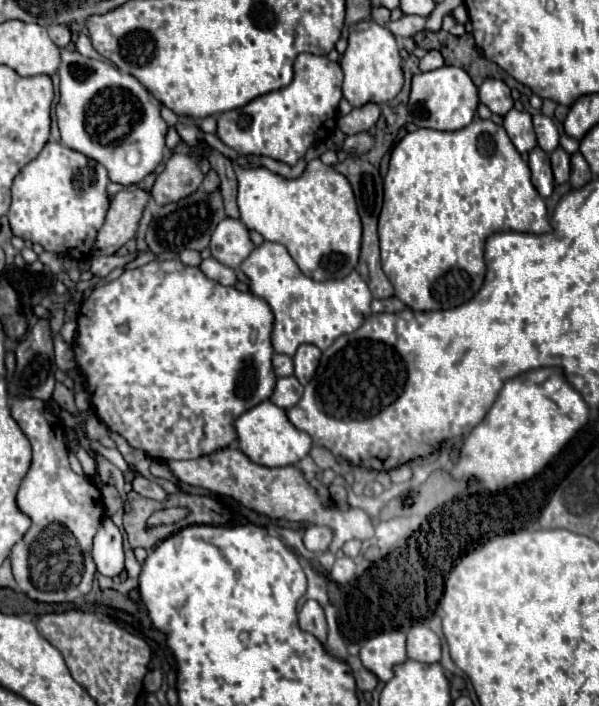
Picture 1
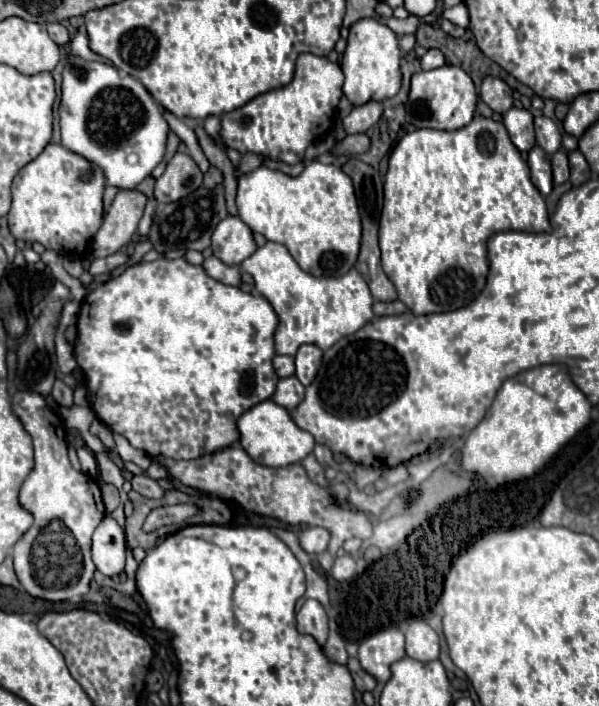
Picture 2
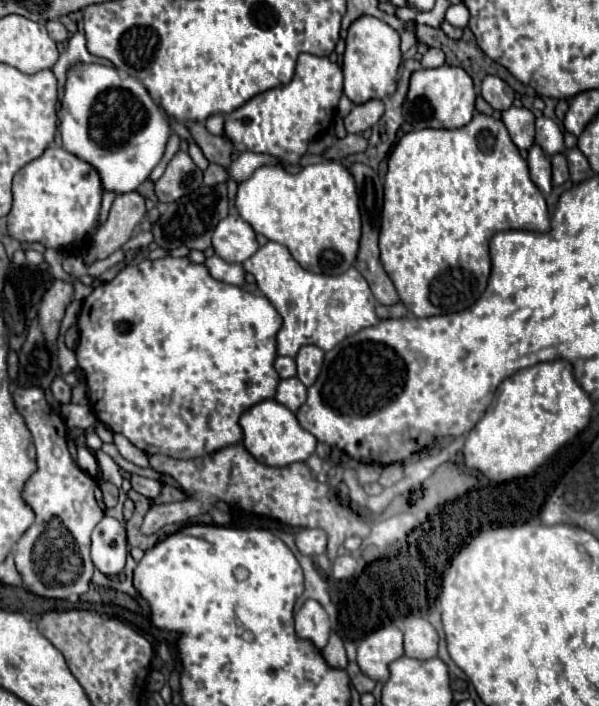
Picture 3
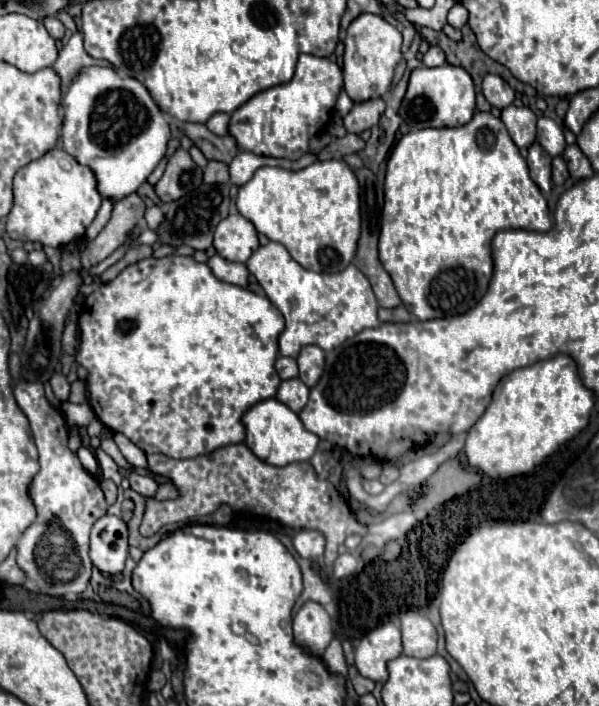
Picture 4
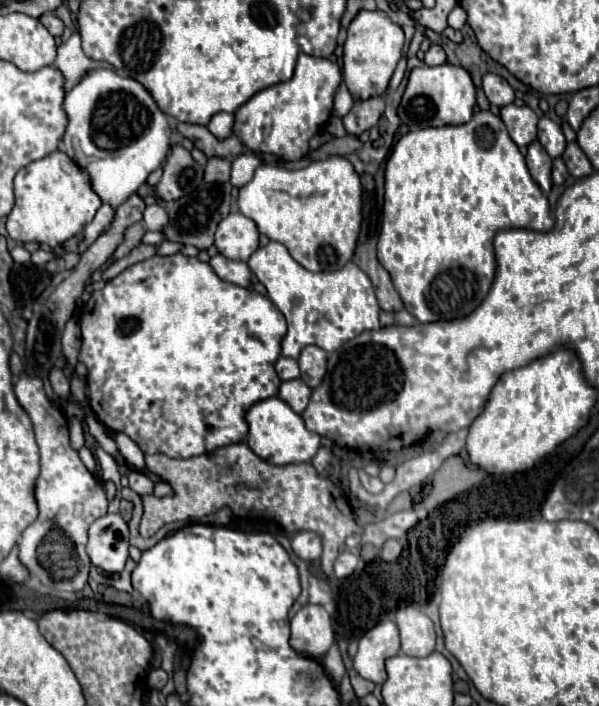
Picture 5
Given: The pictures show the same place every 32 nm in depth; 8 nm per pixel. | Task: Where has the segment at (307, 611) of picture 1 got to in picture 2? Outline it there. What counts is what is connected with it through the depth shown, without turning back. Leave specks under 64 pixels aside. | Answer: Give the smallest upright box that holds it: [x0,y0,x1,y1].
[296,600,328,646]

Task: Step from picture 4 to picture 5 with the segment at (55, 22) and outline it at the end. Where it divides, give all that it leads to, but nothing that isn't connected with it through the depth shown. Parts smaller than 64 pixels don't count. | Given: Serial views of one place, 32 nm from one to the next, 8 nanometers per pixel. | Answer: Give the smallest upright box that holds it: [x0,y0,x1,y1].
[40,14,64,36]

